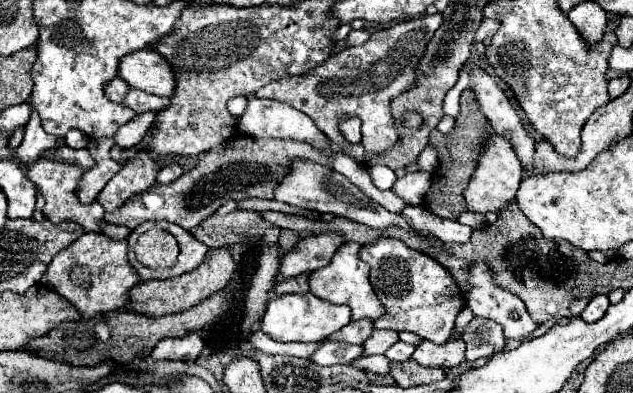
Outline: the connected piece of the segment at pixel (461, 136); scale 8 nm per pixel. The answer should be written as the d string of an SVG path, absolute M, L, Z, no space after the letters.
M464 90L460 96L460 114L456 116L456 126L450 134L440 134L440 132L430 132L430 144L436 146L438 150L438 168L432 172L432 186L424 196L424 206L430 210L434 216L448 218L448 220L458 220L462 212L466 212L466 200L464 200L464 190L478 166L478 158L494 134L490 122L486 122L486 116L478 110L478 100L474 98L472 90Z

